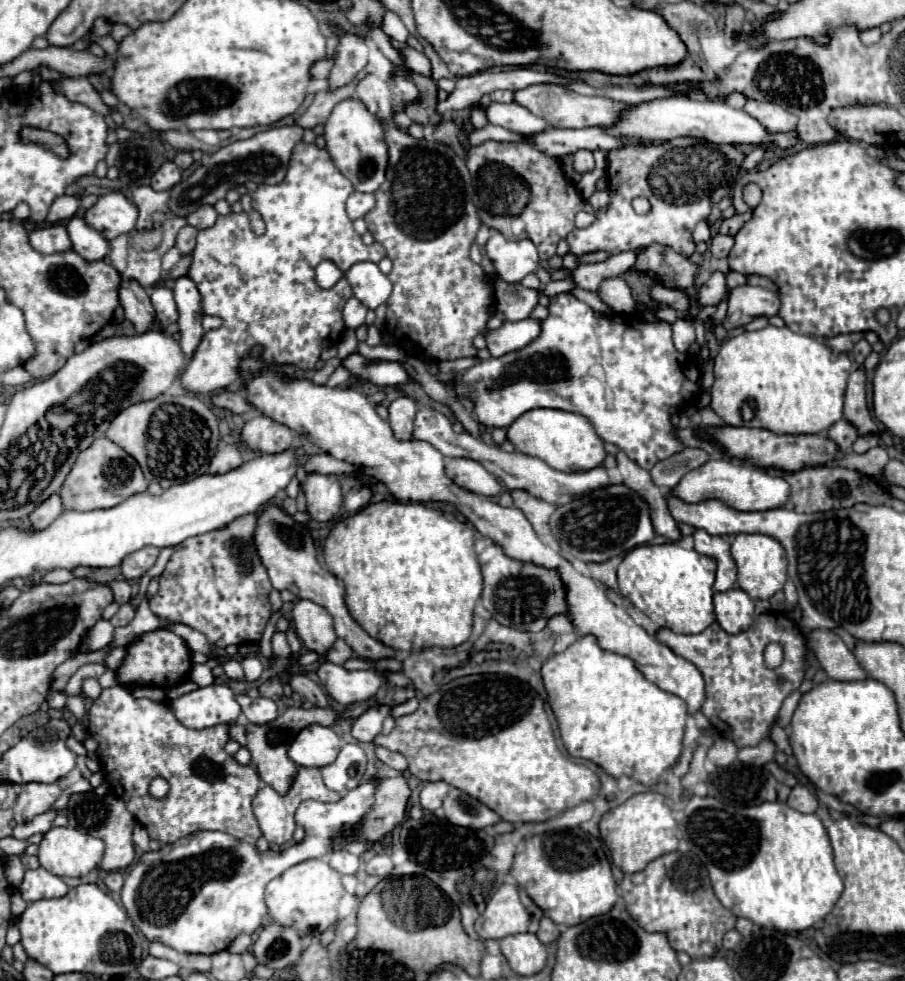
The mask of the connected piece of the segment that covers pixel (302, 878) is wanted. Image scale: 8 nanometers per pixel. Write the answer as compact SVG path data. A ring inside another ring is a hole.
M310 859L286 869L266 887L268 915L274 923L280 923L282 927L296 927L302 939L318 937L338 919L336 905L344 893L340 877L342 875L322 859Z

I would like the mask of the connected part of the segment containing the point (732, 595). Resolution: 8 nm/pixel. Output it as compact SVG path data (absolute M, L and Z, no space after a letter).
M730 589L724 593L714 593L714 611L720 627L736 635L752 625L754 601L742 589Z

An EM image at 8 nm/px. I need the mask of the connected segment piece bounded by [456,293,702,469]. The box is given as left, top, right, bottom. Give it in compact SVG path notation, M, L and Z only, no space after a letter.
M560 293L550 299L548 317L540 325L540 337L524 349L476 363L460 377L456 395L470 397L474 401L474 415L482 425L510 427L522 413L532 409L562 409L588 417L596 433L606 443L616 445L628 455L628 459L640 463L644 469L652 469L656 461L684 451L684 445L676 437L676 429L672 425L672 413L678 411L680 401L686 401L686 395L698 395L702 383L694 361L676 351L670 323L648 323L634 319L632 315L604 317L572 293Z

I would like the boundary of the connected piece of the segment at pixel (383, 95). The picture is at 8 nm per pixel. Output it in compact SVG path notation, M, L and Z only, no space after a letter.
M368 73L356 87L354 93L374 115L378 115L380 119L390 119L392 115L392 101L390 101L390 89L386 85L386 81L382 81L380 77Z

